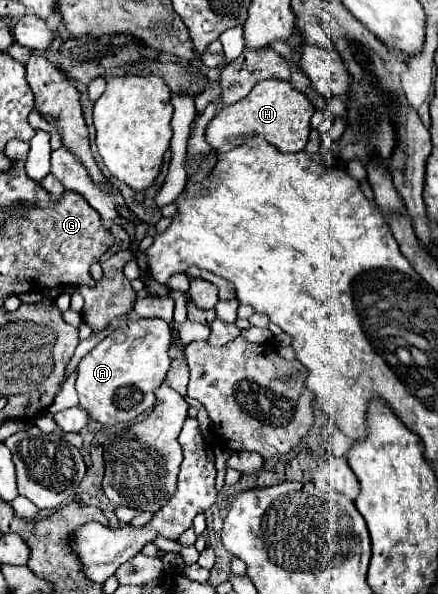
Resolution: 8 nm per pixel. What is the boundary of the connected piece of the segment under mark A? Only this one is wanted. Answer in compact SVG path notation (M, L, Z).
M160 318L130 320L126 328L112 330L94 350L90 350L80 366L76 378L76 392L80 406L60 410L54 414L54 422L62 432L80 432L90 418L104 426L132 422L156 404L156 388L166 378L170 368L168 356L170 328Z

